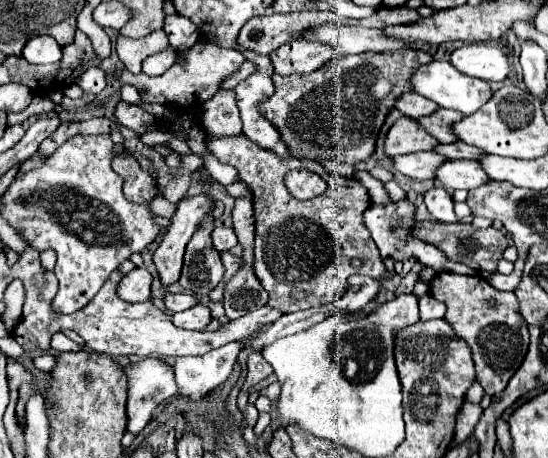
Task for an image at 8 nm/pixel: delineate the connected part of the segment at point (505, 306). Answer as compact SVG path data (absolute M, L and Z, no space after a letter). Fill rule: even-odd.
M440 272L434 276L434 282L428 284L432 298L446 304L444 320L452 326L454 334L464 338L472 348L472 358L476 364L476 382L484 388L488 396L502 392L508 380L514 376L518 366L522 364L530 334L524 318L518 310L518 300L512 292L500 292L492 288L480 276L460 276L452 272ZM486 300L498 300L496 308L490 308Z

